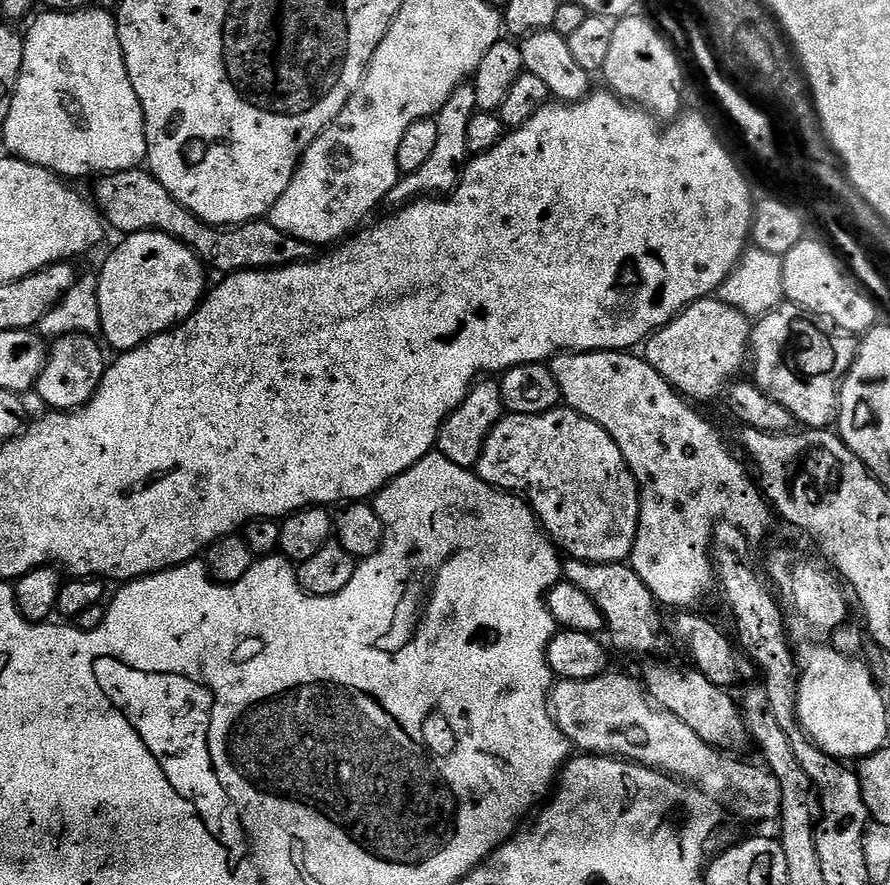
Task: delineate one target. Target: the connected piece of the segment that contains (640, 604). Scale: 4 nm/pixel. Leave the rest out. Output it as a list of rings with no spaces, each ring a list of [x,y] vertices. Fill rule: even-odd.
[[[565,559],[562,564],[565,581],[590,594],[604,615],[607,635],[612,635],[611,647],[620,652],[637,652],[640,658],[656,654],[666,640],[666,620],[660,617],[661,605],[656,595],[638,578],[638,574],[627,563],[595,564],[585,560]]]

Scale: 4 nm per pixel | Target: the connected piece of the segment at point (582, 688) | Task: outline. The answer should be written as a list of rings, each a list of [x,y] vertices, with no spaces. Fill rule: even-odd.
[[[612,675],[589,680],[557,679],[553,683],[548,694],[548,713],[569,744],[584,754],[615,756],[667,772],[725,809],[740,812],[744,820],[775,821],[779,817],[782,786],[778,786],[778,778],[774,778],[772,771],[759,763],[747,764],[723,756],[719,747],[698,738],[682,718],[659,708],[637,679]]]

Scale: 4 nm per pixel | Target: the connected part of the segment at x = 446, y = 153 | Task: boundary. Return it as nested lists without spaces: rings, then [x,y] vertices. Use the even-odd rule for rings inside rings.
[[[465,82],[446,98],[446,106],[437,112],[434,119],[438,126],[438,143],[430,154],[430,159],[418,170],[407,173],[403,178],[397,179],[394,190],[390,190],[387,203],[392,206],[403,206],[413,200],[432,198],[437,194],[448,194],[460,183],[460,174],[464,165],[470,159],[470,153],[466,146],[466,130],[470,127],[470,118],[478,111],[476,103],[478,94],[471,82]]]

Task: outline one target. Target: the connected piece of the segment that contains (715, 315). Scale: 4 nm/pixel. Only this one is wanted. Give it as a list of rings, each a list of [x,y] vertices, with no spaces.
[[[705,298],[694,302],[691,306],[676,315],[670,323],[657,332],[653,332],[648,337],[642,348],[642,355],[658,374],[662,374],[668,379],[669,384],[676,389],[679,395],[689,401],[712,400],[716,395],[723,393],[733,380],[745,371],[746,365],[750,360],[750,341],[752,339],[753,325],[749,317],[734,310],[719,298]]]

